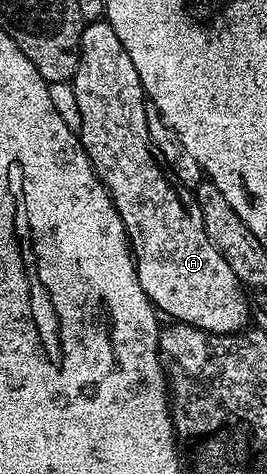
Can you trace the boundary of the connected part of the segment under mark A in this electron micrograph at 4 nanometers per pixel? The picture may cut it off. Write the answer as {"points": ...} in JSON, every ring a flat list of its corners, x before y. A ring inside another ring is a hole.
{"points":[[99,19,93,24,91,21,84,25,80,39,80,64,70,83,74,98,78,98,78,114,82,114,78,129,80,141,90,158,92,169,96,171,96,177,112,195,112,205,122,218,132,249,132,259,136,262,138,282,142,282,142,290,146,290,157,309,163,315,165,312,172,316,168,318,173,321,198,326,214,334,243,332,250,324,250,300,246,289,234,270,230,270,226,258,218,254,214,242,206,238,206,230,202,226,202,210,198,210,195,195,177,183,167,164,152,147,146,122,144,87,138,78,138,70,134,70,134,62,130,62,126,46,118,42,114,26,110,26,107,19]]}

